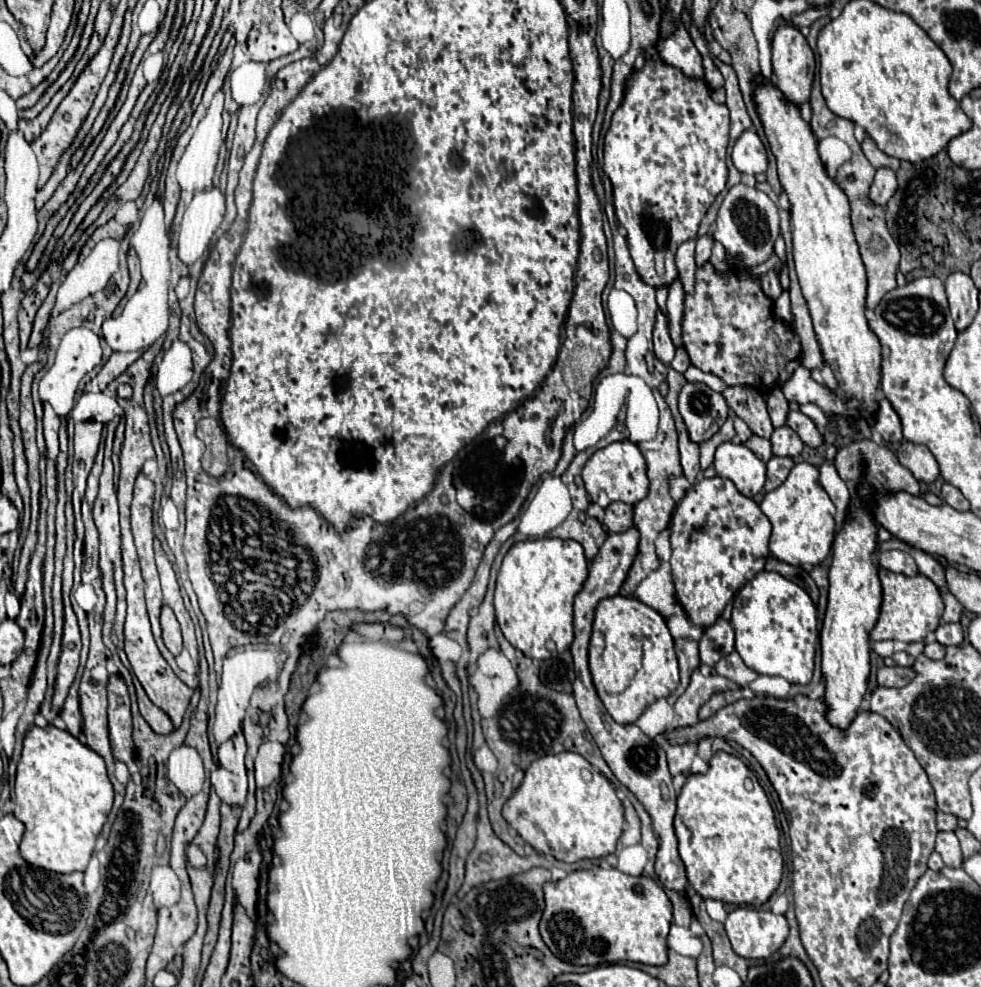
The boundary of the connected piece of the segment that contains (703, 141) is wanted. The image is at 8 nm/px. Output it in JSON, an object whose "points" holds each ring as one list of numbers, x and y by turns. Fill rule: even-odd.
{"points":[[649,59,641,71,633,73,627,81,627,89,625,89,625,99,619,105,619,109,613,113,613,121,611,127,605,135,605,163,603,163,603,171,609,175,611,183,613,183,613,205,615,205,615,213,619,223,627,229,627,245,631,251,631,259,635,263,635,269,641,277,641,281,645,281,647,285,659,289,659,287,667,287,673,283,673,279,677,277,677,265,675,265,675,251,677,247,687,241,687,239,695,239,697,237,697,227,701,223,701,219,705,217,705,211,711,207,711,203,715,201,715,197,725,189,725,181,727,181,727,165,725,165,725,151,727,151,727,143,729,143,729,109,725,105,719,105,711,99,709,89,705,87,705,83,697,83,695,79,685,79,685,75,681,75,681,71,677,71,675,67,665,67,659,59],[655,253,663,253,665,259,665,275,659,277,655,271]]}

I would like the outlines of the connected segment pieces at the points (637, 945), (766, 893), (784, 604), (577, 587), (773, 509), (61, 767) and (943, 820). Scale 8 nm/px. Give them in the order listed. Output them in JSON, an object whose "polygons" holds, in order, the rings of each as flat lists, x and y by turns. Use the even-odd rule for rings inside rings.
{"polygons":[[[595,867,591,871,573,871,561,881,543,885,545,911,539,923,541,937,555,957,575,965,599,965,635,961,645,965,667,963,667,933,671,925,671,901,663,887,647,875,625,875,615,867]],[[717,751,707,773,687,775,677,797,675,833,687,879,701,897,759,907,779,887,783,859,775,813,755,775,739,757],[745,779,753,779,753,791,745,789]],[[759,571,735,595,733,619,735,651,747,667,761,675,779,675,789,683,809,683,813,675,819,629,817,607,805,589,775,571]],[[527,539,515,543,503,559,503,565,497,575,495,589,495,611,497,623,505,635,505,639,519,649,525,657,543,661,549,659,549,651,545,647,547,639,553,639,557,645,557,653,563,653,573,643,573,599,581,591,587,579,587,561,583,555,583,547,577,541,563,539]],[[797,463,783,485,765,493,759,507,773,525,769,541,773,557,789,565,821,565,829,557,835,537,835,505,819,483,817,467,811,463]],[[33,725,27,731,17,765,13,811,25,825,19,851,27,863,55,873,85,871,111,805,113,787,105,763,95,751,53,725,43,729]],[[937,811,937,829,939,831,955,831,957,829,957,817]]]}

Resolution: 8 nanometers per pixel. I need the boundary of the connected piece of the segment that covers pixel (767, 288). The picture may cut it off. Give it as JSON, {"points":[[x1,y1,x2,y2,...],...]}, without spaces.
{"points":[[771,269,771,271,767,271,765,273,765,277,761,279,761,283,763,283,763,291,769,295,769,297,773,297,773,299,777,299,779,295,781,295,781,283,779,283,779,271,777,269]]}

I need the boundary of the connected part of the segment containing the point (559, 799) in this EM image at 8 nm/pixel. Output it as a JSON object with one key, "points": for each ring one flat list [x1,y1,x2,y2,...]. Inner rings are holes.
{"points":[[563,751,557,755,545,755,535,759,527,767,519,789,505,803,503,817,537,853,553,855,555,859,565,863,575,863,579,859,597,859,613,853,617,839,623,833,625,821,623,803,615,795,615,789,597,769,593,769,589,761,585,761,579,753,573,751]]}

